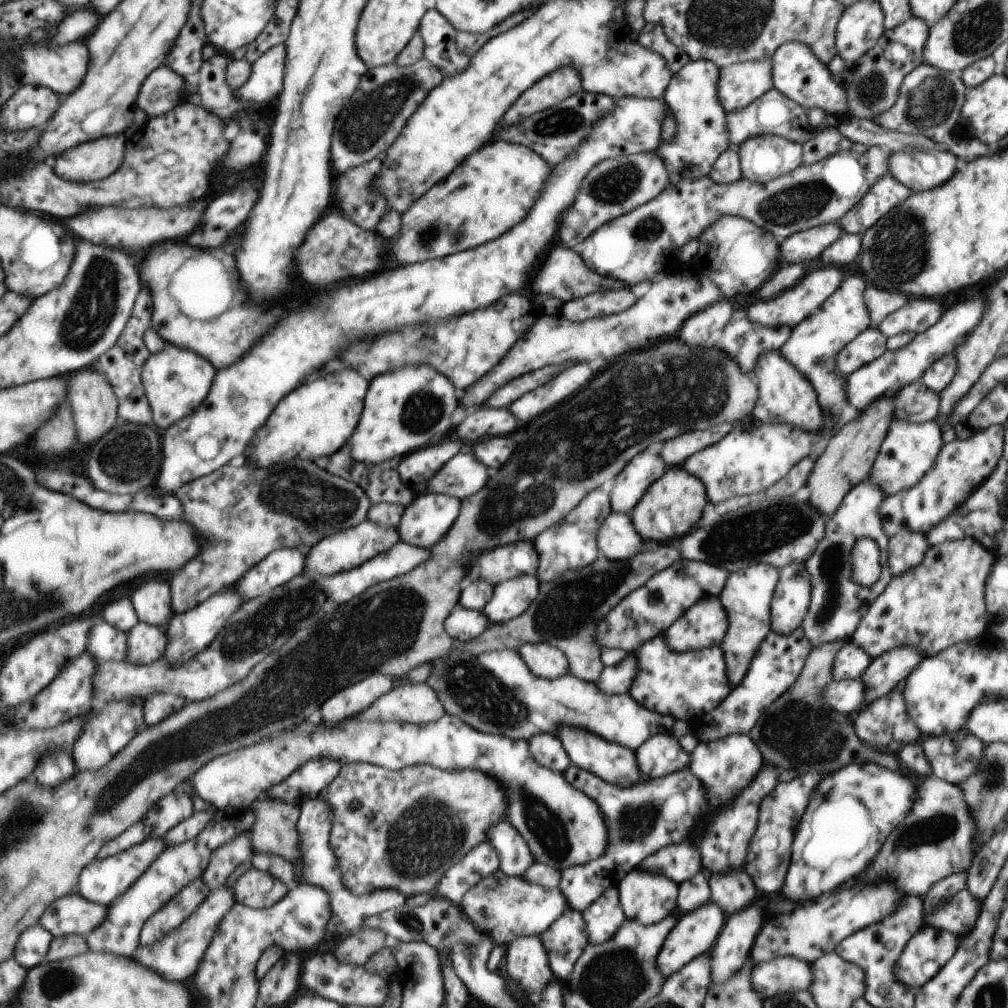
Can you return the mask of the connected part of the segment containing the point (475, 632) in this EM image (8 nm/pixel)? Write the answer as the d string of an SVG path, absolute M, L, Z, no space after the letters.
M455 607L446 619L446 632L453 640L467 642L479 636L489 626L489 620L482 612Z

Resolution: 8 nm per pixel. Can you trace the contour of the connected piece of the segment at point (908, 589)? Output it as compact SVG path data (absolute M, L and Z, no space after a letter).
M971 538L928 545L917 566L890 579L849 642L873 660L901 647L918 649L923 657L930 657L952 644L973 640L988 627L985 582L992 575L994 559L994 554Z

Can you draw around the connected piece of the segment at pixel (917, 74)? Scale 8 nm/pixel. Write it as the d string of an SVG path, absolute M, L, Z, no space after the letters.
M922 62L902 78L893 106L874 116L871 121L877 126L881 126L883 130L921 134L921 136L932 140L933 143L943 142L952 148L956 157L969 162L969 160L989 154L989 148L980 140L969 138L967 142L960 141L951 135L954 126L960 122L960 110L966 91L967 88L962 83L959 72L942 71Z

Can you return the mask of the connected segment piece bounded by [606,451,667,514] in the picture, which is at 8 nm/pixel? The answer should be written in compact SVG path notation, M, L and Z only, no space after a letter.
M646 451L635 455L619 475L606 487L610 497L610 508L615 513L629 514L645 495L646 490L667 469L663 460Z

